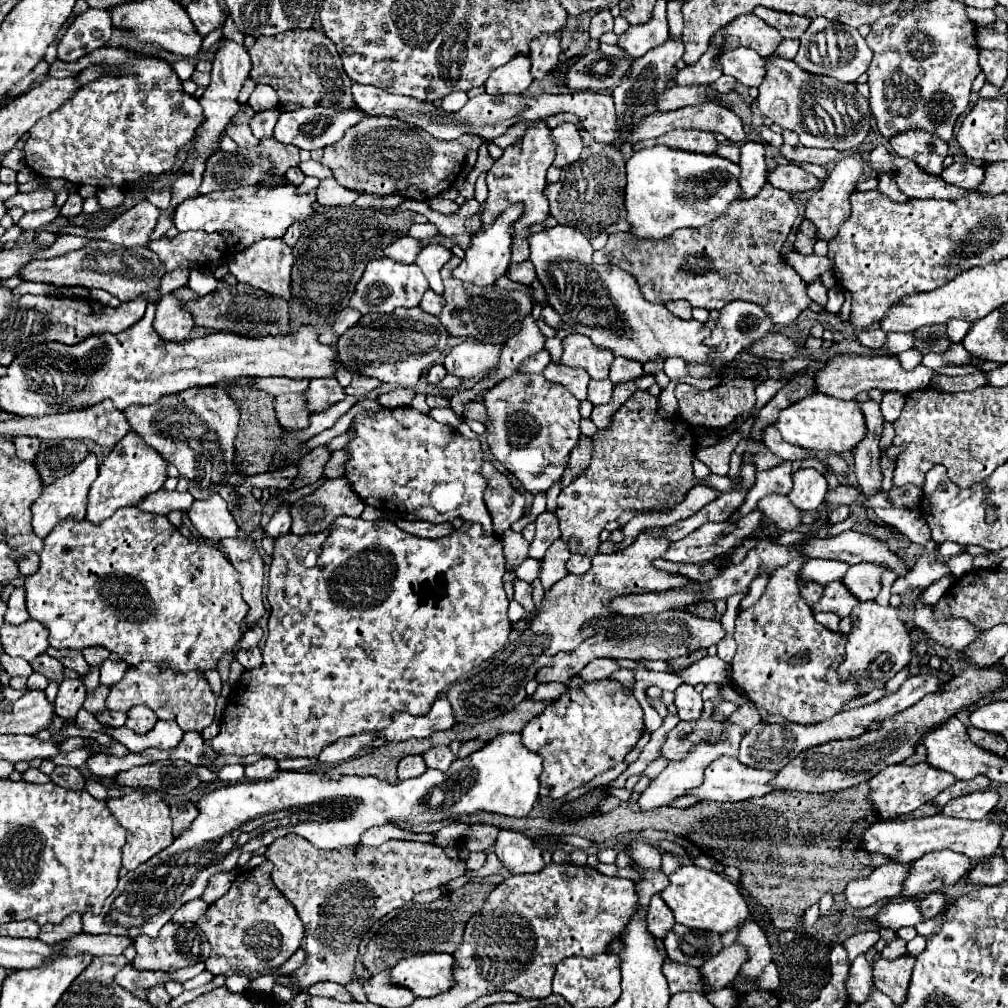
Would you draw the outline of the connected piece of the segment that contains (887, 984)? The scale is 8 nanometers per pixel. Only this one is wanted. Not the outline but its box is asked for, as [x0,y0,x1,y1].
[874,956,916,1004]

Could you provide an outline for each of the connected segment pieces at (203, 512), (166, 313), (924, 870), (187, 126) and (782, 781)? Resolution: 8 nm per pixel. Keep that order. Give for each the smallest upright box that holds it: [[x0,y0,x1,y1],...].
[[188,494,238,542],[154,294,194,342],[902,852,972,898],[24,58,204,188],[772,666,1004,792]]

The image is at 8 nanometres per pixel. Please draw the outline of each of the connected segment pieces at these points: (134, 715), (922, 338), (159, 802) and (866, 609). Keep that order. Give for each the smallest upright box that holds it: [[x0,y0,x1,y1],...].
[[126,706,156,734],[914,324,950,354],[108,790,174,870],[840,600,914,694]]

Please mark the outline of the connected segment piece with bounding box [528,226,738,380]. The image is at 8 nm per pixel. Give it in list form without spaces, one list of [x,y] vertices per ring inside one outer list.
[[[554,226],[548,232],[530,234],[530,260],[534,262],[536,276],[544,284],[546,294],[550,296],[552,308],[566,318],[572,330],[588,336],[596,346],[608,348],[614,356],[624,356],[640,364],[654,362],[664,356],[678,356],[686,362],[706,364],[712,370],[706,378],[730,378],[738,374],[738,368],[714,366],[712,348],[704,344],[710,336],[710,328],[696,320],[682,320],[674,316],[666,306],[644,300],[632,274],[616,268],[612,264],[594,264],[594,248],[590,240],[570,226]]]

